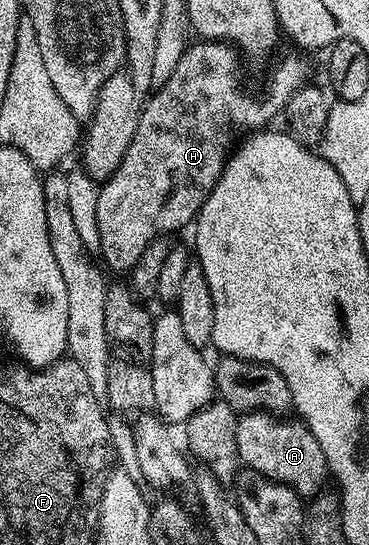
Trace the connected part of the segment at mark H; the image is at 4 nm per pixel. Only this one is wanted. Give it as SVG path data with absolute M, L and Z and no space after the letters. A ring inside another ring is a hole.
M199 39L188 44L187 50L181 55L181 60L177 62L177 67L173 67L173 75L169 75L169 79L165 79L165 83L158 86L148 96L147 104L143 106L141 111L141 119L137 123L137 131L133 131L133 143L129 143L129 151L125 151L125 159L121 159L121 167L117 167L117 171L113 171L113 175L99 185L99 194L97 195L97 226L100 232L100 249L99 253L103 257L102 264L112 269L115 273L130 274L131 269L137 263L137 259L141 259L141 254L145 252L145 247L149 247L149 243L153 243L153 239L164 235L175 235L178 229L183 229L192 224L199 215L199 209L205 203L207 196L213 191L213 187L217 183L217 179L223 173L223 168L227 166L227 158L229 156L229 148L227 149L227 136L231 133L231 125L235 129L247 129L243 131L259 131L264 128L263 125L270 117L275 117L286 110L289 99L293 99L293 95L297 95L297 91L308 84L311 69L307 66L307 61L298 52L291 53L288 57L283 57L271 69L271 78L267 81L267 86L263 89L263 98L258 101L255 97L239 97L239 61L240 54L234 45L225 41L208 41Z

